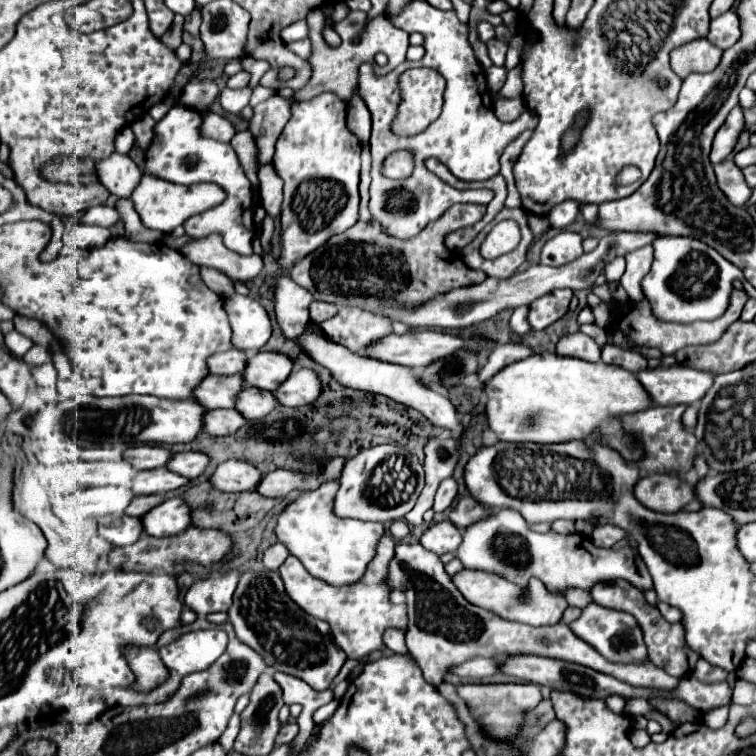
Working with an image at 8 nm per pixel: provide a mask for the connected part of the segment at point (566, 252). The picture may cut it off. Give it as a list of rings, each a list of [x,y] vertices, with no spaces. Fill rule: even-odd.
[[[560,232],[542,248],[542,264],[562,266],[582,254],[582,238],[576,232]]]

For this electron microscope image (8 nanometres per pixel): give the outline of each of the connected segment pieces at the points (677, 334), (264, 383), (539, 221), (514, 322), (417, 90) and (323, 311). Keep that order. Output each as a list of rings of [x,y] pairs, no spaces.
[[[734,290],[732,292],[732,302],[730,302],[730,310],[728,314],[724,314],[724,318],[718,318],[716,322],[694,322],[694,324],[674,324],[674,322],[660,322],[652,316],[650,312],[650,304],[644,300],[640,306],[630,306],[630,304],[624,304],[622,310],[618,310],[616,314],[616,326],[614,328],[620,328],[628,334],[628,338],[638,344],[638,346],[652,346],[652,348],[658,348],[662,354],[676,354],[680,348],[686,348],[686,346],[700,346],[700,344],[712,344],[716,342],[724,330],[736,322],[740,318],[740,312],[742,312],[742,306],[746,304],[748,300],[748,294],[746,292],[738,292]]]
[[[258,352],[248,360],[244,380],[248,386],[262,390],[276,390],[294,370],[294,360],[280,352]]]
[[[528,214],[528,222],[530,222],[530,230],[532,230],[534,236],[540,236],[550,228],[546,218],[540,218],[540,216],[534,216],[534,214]]]
[[[518,306],[510,318],[510,330],[514,330],[516,334],[524,334],[524,332],[530,332],[530,324],[528,324],[528,312],[530,308],[528,306]]]
[[[412,68],[400,76],[402,102],[394,122],[396,134],[416,134],[432,124],[442,112],[446,82],[432,68]]]
[[[314,300],[314,302],[310,304],[310,320],[312,320],[314,324],[320,324],[320,322],[332,318],[336,312],[338,312],[338,308],[336,308],[334,304],[328,304],[328,302]]]

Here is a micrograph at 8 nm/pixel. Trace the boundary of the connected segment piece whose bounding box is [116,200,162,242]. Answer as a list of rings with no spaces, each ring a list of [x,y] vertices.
[[[118,200],[116,208],[120,210],[122,218],[124,218],[124,226],[126,226],[126,236],[132,238],[134,242],[156,242],[162,238],[162,234],[158,230],[150,230],[142,224],[140,216],[136,214],[132,200]]]

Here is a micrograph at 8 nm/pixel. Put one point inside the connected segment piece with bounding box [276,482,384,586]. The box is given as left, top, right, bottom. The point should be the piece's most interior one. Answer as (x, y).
(335, 549)

